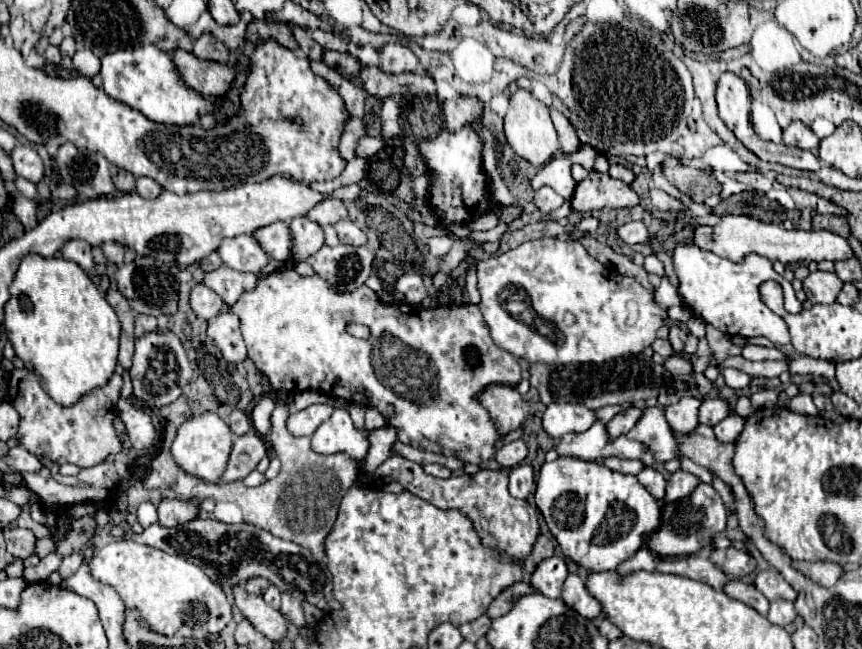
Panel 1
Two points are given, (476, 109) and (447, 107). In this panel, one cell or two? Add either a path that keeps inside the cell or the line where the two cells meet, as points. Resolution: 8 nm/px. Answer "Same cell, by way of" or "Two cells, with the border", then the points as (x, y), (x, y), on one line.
Same cell, by way of (462, 114)

